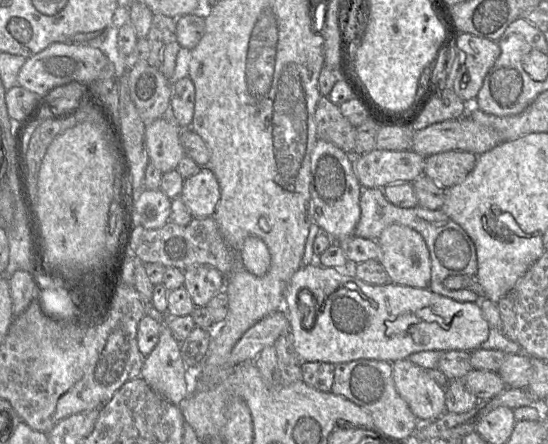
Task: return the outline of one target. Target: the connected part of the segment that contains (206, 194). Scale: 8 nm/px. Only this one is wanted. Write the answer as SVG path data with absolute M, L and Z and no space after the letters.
M208 167L184 180L180 198L193 218L213 216L220 199L220 189L214 173Z

